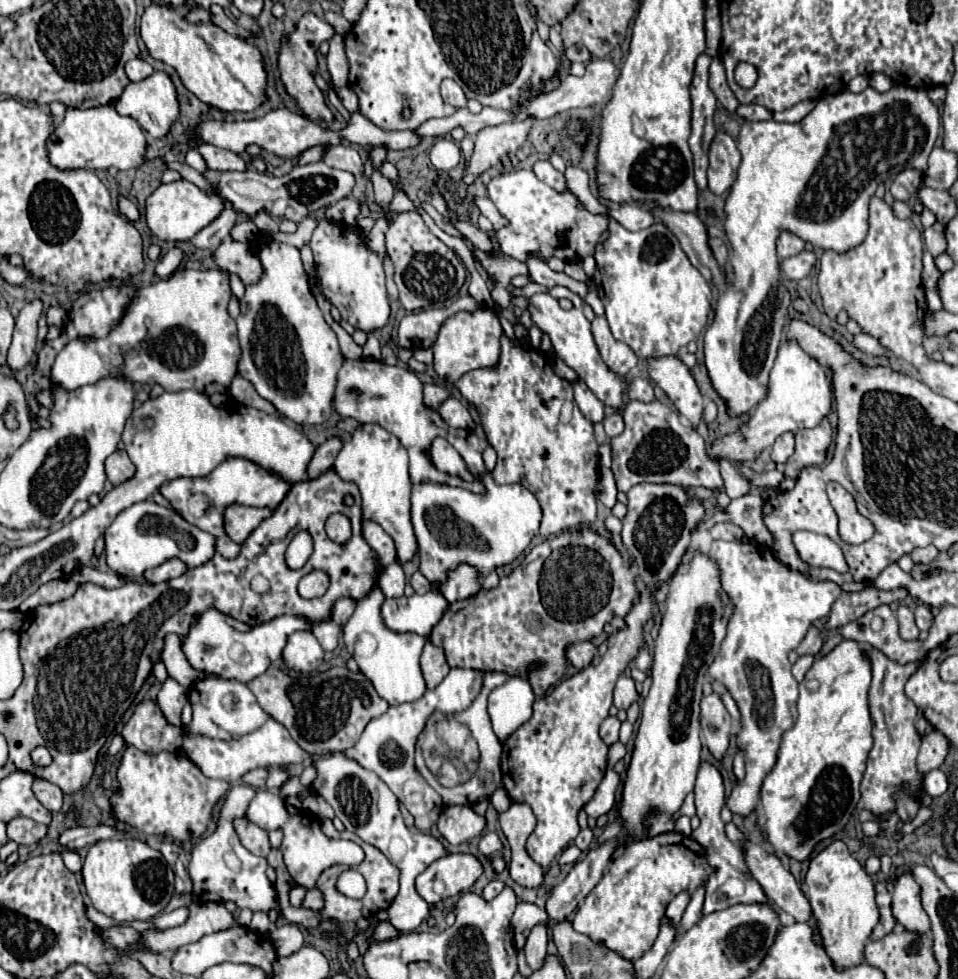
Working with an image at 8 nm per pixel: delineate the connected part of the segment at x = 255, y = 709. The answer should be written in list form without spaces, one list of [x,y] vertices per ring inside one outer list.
[[[207,676],[193,684],[189,690],[189,702],[193,706],[193,720],[185,726],[185,732],[215,740],[235,740],[245,736],[247,732],[263,726],[269,718],[269,714],[257,704],[257,698],[247,686],[219,676]]]

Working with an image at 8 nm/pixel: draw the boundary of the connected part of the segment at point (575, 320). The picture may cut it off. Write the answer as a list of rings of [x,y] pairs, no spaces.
[[[535,294],[529,300],[529,310],[531,310],[531,318],[533,322],[549,334],[555,354],[567,364],[571,366],[577,376],[589,386],[589,390],[605,404],[611,406],[615,410],[619,410],[623,406],[623,394],[627,392],[627,380],[617,376],[615,372],[611,372],[611,368],[607,368],[607,364],[603,364],[597,344],[593,340],[591,334],[591,322],[583,316],[583,312],[579,308],[571,308],[571,310],[563,310],[559,306],[559,302],[551,296],[551,294]]]

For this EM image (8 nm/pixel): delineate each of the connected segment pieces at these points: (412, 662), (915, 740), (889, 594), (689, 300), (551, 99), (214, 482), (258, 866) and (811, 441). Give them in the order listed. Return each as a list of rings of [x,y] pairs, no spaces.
[[[375,586],[363,600],[357,602],[353,616],[343,624],[343,640],[351,658],[359,664],[361,672],[371,680],[377,694],[385,698],[391,706],[419,700],[425,692],[425,680],[421,676],[419,656],[427,642],[425,636],[415,636],[413,632],[391,632],[383,624],[381,604],[385,596]]]
[[[869,648],[867,656],[873,662],[873,684],[869,690],[869,708],[871,708],[871,720],[873,720],[873,748],[869,752],[867,770],[861,780],[861,800],[857,804],[859,810],[871,810],[873,814],[881,816],[885,812],[895,810],[893,792],[897,788],[909,788],[913,796],[917,796],[921,788],[923,776],[917,772],[915,758],[921,744],[921,738],[915,730],[915,716],[917,706],[905,696],[903,686],[909,680],[909,676],[917,670],[919,662],[915,664],[897,664],[891,662],[883,652]]]
[[[865,588],[861,592],[841,592],[841,596],[835,600],[831,614],[829,614],[829,622],[825,630],[833,630],[833,628],[841,628],[857,618],[861,618],[865,612],[881,606],[881,604],[893,604],[893,602],[901,602],[909,596],[909,592],[905,588],[897,588],[897,590],[877,590],[877,588]]]
[[[609,218],[609,238],[595,248],[597,276],[595,284],[599,288],[599,298],[605,306],[605,318],[609,320],[611,332],[617,340],[625,342],[637,358],[657,358],[667,354],[677,354],[677,350],[691,340],[707,324],[711,312],[711,286],[701,276],[701,272],[689,262],[675,234],[663,224],[655,222],[653,226],[629,232],[615,218]]]
[[[593,58],[587,68],[585,68],[585,74],[579,78],[579,76],[573,76],[569,74],[567,78],[561,80],[559,88],[551,90],[551,92],[545,92],[541,96],[537,96],[529,108],[521,108],[519,110],[519,118],[525,118],[527,114],[529,116],[535,116],[535,118],[551,118],[555,116],[557,112],[563,112],[563,110],[571,110],[571,108],[579,108],[579,106],[593,106],[593,104],[607,104],[609,102],[609,92],[613,88],[617,80],[617,68],[611,60],[599,60],[599,58]]]
[[[227,458],[211,474],[203,478],[175,478],[163,484],[159,492],[189,524],[195,524],[199,530],[211,532],[215,536],[215,548],[223,558],[237,558],[241,546],[235,544],[223,530],[223,512],[227,504],[267,506],[275,510],[289,488],[291,484],[287,484],[287,480],[283,480],[283,476],[279,476],[277,472],[269,472],[247,458]]]
[[[247,784],[233,786],[225,798],[225,804],[221,808],[219,824],[217,830],[203,838],[191,852],[191,862],[189,862],[189,874],[193,880],[193,898],[199,902],[235,902],[239,908],[249,908],[251,912],[269,912],[277,910],[281,916],[281,906],[277,900],[275,886],[269,882],[265,870],[267,870],[267,860],[263,856],[251,854],[241,842],[239,836],[233,828],[233,820],[245,816],[249,802],[253,800],[255,790]]]
[[[827,418],[811,430],[799,430],[795,434],[795,452],[785,464],[785,476],[797,478],[801,468],[805,466],[821,466],[825,460],[825,452],[829,448],[831,424]]]

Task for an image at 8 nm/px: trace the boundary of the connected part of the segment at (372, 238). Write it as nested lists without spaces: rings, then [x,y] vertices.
[[[379,218],[369,236],[367,236],[367,244],[375,250],[375,254],[383,260],[383,266],[385,266],[385,274],[387,274],[387,292],[391,298],[397,298],[397,286],[393,282],[393,264],[391,264],[391,258],[387,256],[387,250],[385,250],[385,232],[389,228],[389,222],[385,218]]]

